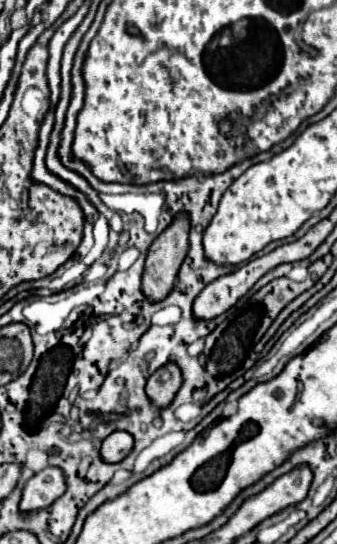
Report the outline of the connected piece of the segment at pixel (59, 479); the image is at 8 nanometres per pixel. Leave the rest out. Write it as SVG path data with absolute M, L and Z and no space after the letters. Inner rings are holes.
M46 467L38 471L24 487L20 513L32 513L42 507L50 507L66 491L64 475L58 467Z

